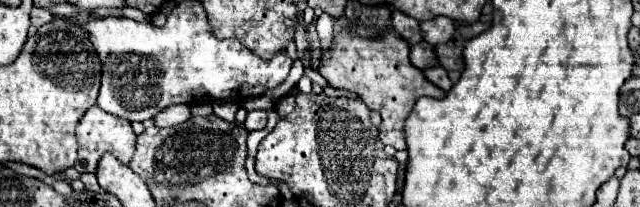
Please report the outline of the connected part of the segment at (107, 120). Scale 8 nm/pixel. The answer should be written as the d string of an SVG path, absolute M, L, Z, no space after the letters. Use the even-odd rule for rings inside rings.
M97 105L87 109L87 113L81 117L75 135L77 135L77 143L79 143L79 157L77 157L75 169L79 173L95 173L97 163L103 157L103 153L111 153L123 165L129 165L129 161L131 161L131 157L135 153L137 135L133 133L131 123L123 121L121 117L115 117L115 115L111 115L111 113L103 111L103 109L99 109Z

